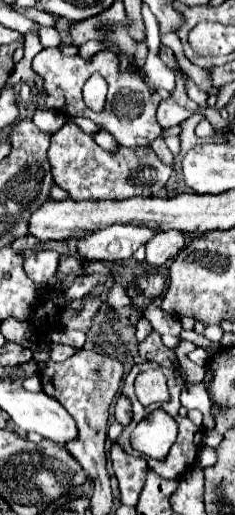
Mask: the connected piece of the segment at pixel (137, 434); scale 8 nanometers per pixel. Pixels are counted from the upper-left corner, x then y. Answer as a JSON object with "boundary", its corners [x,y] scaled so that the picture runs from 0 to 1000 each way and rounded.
{"boundary":[[[677,790],[634,798],[626,810],[557,841],[566,872],[651,891],[694,891],[753,850],[749,817]]]}

